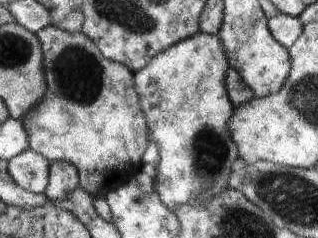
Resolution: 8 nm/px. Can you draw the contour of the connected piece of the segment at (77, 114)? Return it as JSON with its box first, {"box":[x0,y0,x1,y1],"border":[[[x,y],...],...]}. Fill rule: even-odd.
{"box":[25,26,149,194],"border":[[[47,26],[39,32],[39,38],[45,50],[45,70],[49,90],[39,106],[35,106],[27,114],[25,126],[31,136],[31,149],[39,151],[51,162],[71,162],[78,169],[81,190],[93,190],[95,194],[103,194],[103,190],[113,191],[119,184],[119,172],[135,177],[135,168],[141,162],[143,152],[149,144],[149,131],[145,124],[138,91],[133,88],[133,72],[116,62],[107,60],[98,46],[82,32],[71,34],[57,28]]]}

